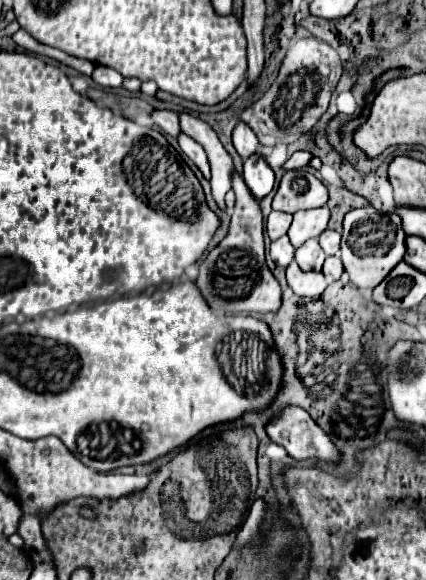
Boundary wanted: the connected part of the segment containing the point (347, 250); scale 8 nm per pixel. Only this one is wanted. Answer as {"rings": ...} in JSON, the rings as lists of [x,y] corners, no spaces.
{"rings":[[[364,206],[350,210],[344,216],[342,230],[342,262],[350,276],[350,282],[358,288],[376,288],[388,272],[404,260],[406,254],[406,234],[398,214],[384,214],[374,206]]]}

